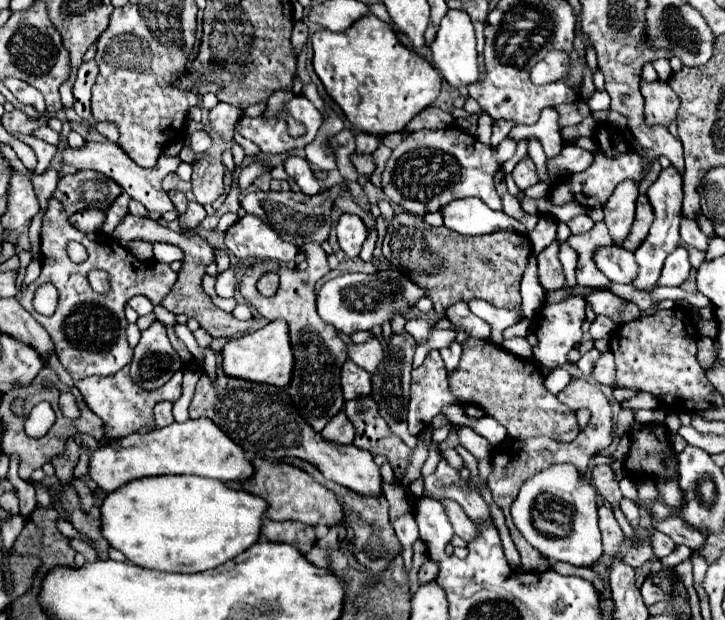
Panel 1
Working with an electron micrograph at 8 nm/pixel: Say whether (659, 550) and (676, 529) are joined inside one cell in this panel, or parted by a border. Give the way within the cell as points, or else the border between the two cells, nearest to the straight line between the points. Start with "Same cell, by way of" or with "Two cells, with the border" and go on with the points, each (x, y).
Two cells, with the border (654, 529), (663, 532), (666, 536), (669, 536), (677, 545)

